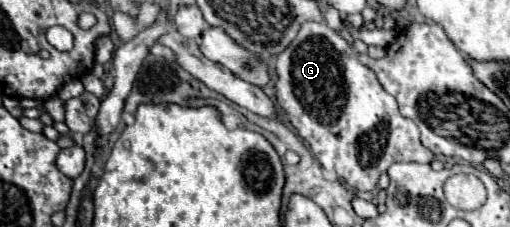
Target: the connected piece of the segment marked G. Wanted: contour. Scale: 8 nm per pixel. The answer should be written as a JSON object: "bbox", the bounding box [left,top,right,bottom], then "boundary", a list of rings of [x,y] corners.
{"bbox":[277,21,433,191],"boundary":[[[313,21],[303,23],[293,43],[277,59],[277,77],[277,105],[287,111],[299,137],[305,139],[323,169],[335,171],[355,191],[375,191],[379,175],[395,161],[431,163],[433,153],[421,145],[415,123],[399,113],[397,101],[381,87],[377,75],[359,61],[353,47],[331,27]]]}

